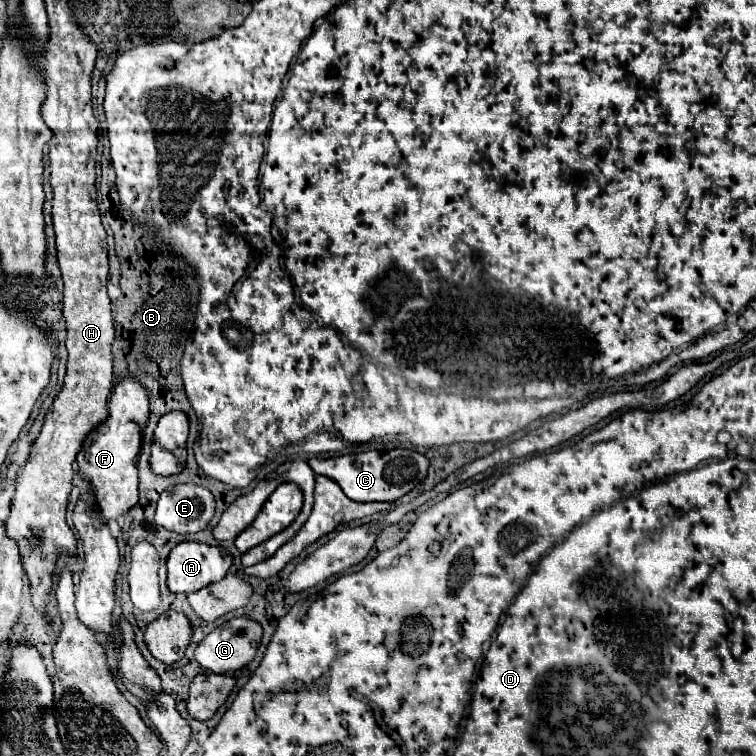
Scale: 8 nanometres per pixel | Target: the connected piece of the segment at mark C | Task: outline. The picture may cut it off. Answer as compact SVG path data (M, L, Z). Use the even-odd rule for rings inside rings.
M412 449L364 451L356 455L342 455L330 459L310 459L308 465L312 467L314 473L336 481L352 501L362 501L362 503L370 503L370 501L392 503L404 497L410 489L414 489L426 477L428 471L428 459Z

